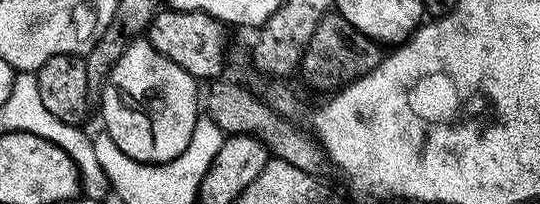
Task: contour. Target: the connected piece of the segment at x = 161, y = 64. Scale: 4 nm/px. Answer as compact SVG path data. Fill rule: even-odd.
M136 39L107 75L99 100L103 129L113 143L120 147L125 155L147 164L163 164L181 155L192 139L193 128L201 116L201 89L196 78L178 66L161 51L155 50L147 39Z

